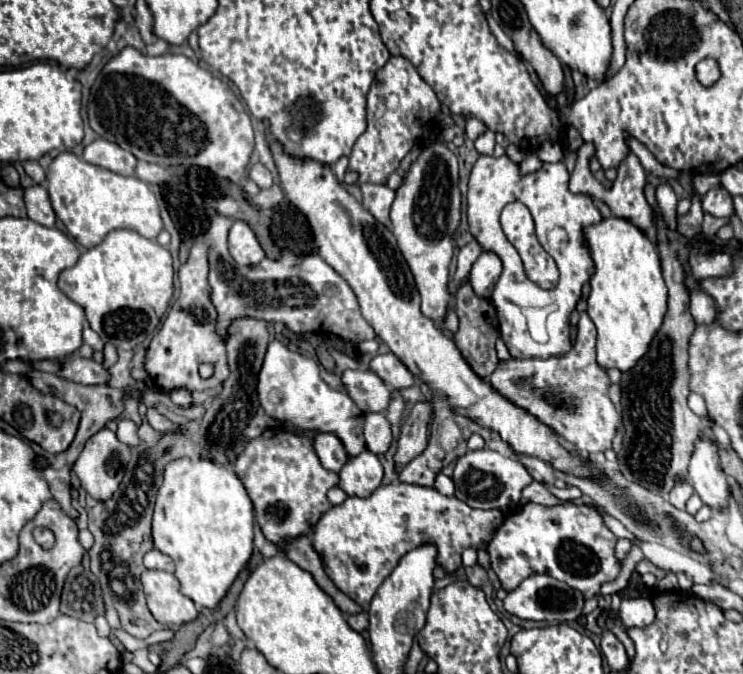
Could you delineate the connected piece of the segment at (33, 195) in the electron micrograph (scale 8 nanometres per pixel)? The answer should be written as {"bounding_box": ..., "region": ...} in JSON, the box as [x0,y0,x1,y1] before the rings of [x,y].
{"bounding_box":[24,186,56,228],"region":[[[34,186],[34,188],[26,188],[24,192],[24,202],[28,208],[28,218],[46,226],[46,228],[54,228],[56,224],[56,212],[50,204],[48,192],[44,186]]]}

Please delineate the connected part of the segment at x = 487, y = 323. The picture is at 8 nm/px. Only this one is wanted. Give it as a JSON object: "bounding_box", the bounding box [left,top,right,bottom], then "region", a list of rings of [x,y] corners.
{"bounding_box":[456,284,498,378],"region":[[[466,284],[464,288],[458,290],[458,298],[456,298],[456,314],[460,318],[460,328],[456,332],[456,346],[462,350],[464,358],[468,360],[468,364],[472,366],[472,370],[480,376],[480,378],[488,378],[496,364],[498,364],[498,356],[494,350],[494,342],[498,340],[498,322],[496,322],[496,308],[490,304],[490,300],[482,300],[474,294],[474,290],[470,288],[470,284]]]}

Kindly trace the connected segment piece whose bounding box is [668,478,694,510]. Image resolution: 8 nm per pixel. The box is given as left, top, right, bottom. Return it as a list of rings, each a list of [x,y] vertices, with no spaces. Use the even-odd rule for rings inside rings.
[[[678,478],[676,486],[674,486],[674,488],[670,490],[670,494],[668,494],[668,500],[670,500],[670,502],[676,506],[676,508],[684,510],[686,500],[688,500],[692,494],[694,494],[694,490],[692,490],[690,482],[686,482],[686,480],[680,480],[680,478]]]

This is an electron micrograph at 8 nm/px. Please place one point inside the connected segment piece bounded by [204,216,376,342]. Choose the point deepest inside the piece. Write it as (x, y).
(319, 299)

